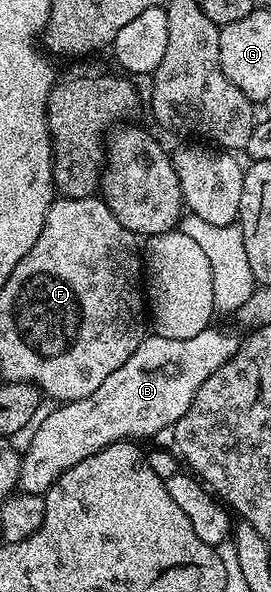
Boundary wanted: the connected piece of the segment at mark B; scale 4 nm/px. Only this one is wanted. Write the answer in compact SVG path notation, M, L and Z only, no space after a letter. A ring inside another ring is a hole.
M216 327L199 331L199 335L191 339L147 335L139 347L135 347L135 355L131 355L119 371L107 375L91 395L58 404L53 407L57 409L36 422L33 438L21 453L17 489L22 493L43 495L63 471L103 451L103 447L116 441L141 439L137 437L153 439L163 427L176 425L183 415L187 415L195 391L199 391L199 387L203 387L231 355L235 355L238 344L239 337Z

